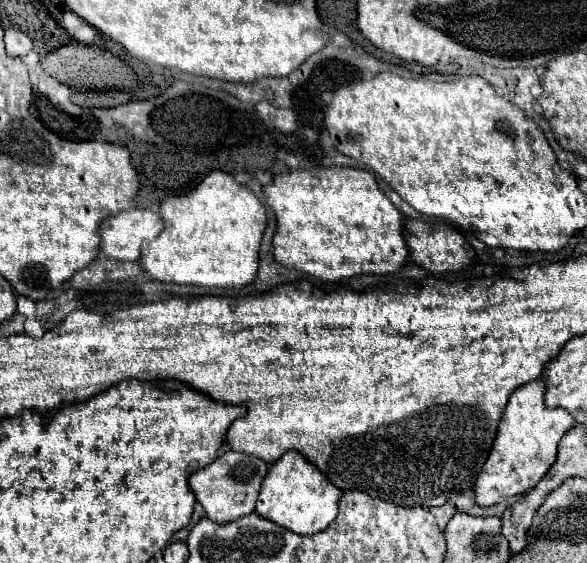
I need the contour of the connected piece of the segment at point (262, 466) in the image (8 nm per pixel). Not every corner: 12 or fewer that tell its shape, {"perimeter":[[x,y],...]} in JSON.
{"perimeter":[[219,452],[191,474],[207,518],[229,524],[255,510],[269,466]]}

